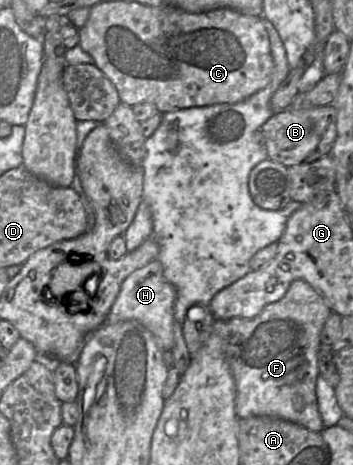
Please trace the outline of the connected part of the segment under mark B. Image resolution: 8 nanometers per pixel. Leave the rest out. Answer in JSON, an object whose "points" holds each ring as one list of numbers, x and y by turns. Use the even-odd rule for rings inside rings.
{"points":[[334,105,312,109,295,110,287,108,265,122,260,130,265,138,264,148,268,158,286,167,311,163,330,155,337,135,337,111]]}

